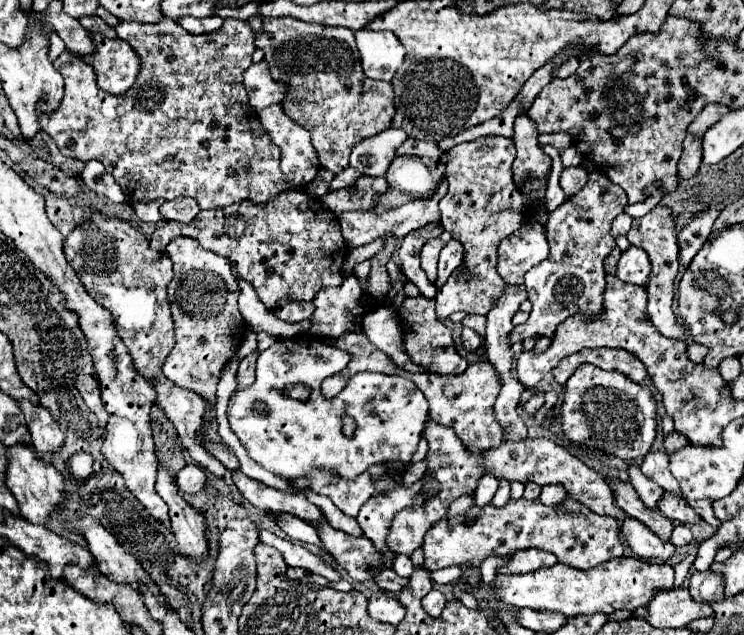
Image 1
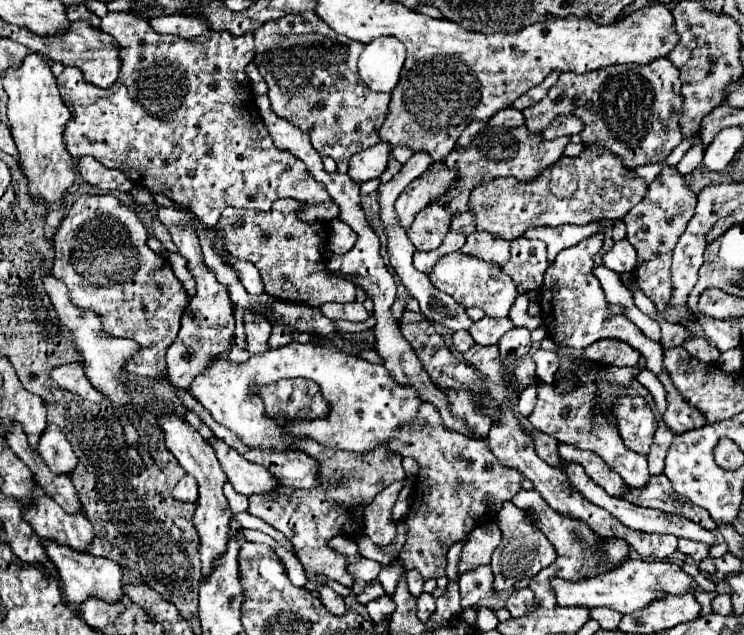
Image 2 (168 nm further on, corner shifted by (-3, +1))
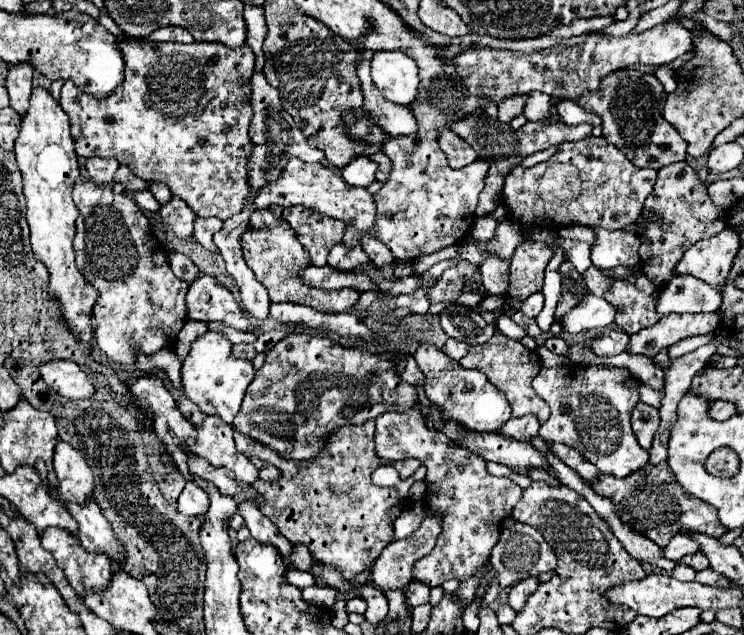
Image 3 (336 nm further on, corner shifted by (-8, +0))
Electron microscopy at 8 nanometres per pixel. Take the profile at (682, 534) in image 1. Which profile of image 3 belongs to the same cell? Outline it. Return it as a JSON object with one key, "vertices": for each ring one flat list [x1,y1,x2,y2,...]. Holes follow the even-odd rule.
{"vertices":[[694,553,694,555,686,555,682,557,682,563,692,567,694,571,702,571,702,569,708,569,708,557,704,553]]}

